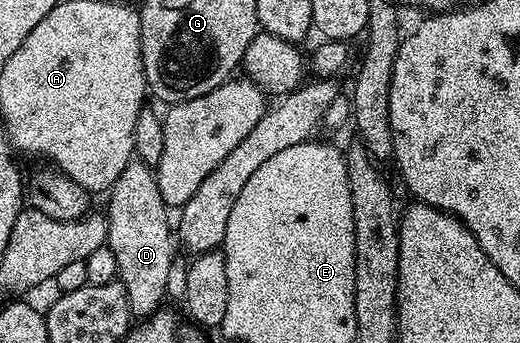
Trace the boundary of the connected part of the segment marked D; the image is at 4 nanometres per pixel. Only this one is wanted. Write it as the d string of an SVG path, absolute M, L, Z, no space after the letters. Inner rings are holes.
M138 159L131 160L125 171L117 175L109 196L105 208L107 245L117 259L117 279L125 287L125 295L129 295L132 318L146 319L161 307L167 297L169 267L177 257L173 229L167 226L169 207L161 195L154 168Z

